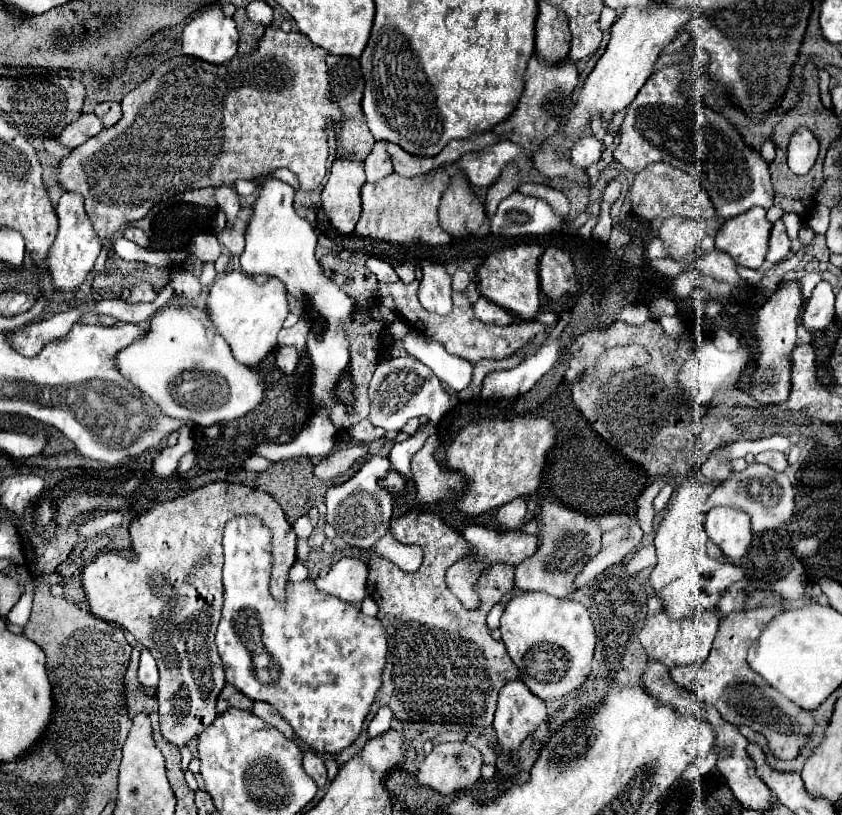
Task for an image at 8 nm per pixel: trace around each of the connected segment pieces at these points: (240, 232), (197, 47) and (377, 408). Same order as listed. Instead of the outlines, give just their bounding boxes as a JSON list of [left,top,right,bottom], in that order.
[[217,207,253,255],[181,7,239,65],[369,357,451,431]]

